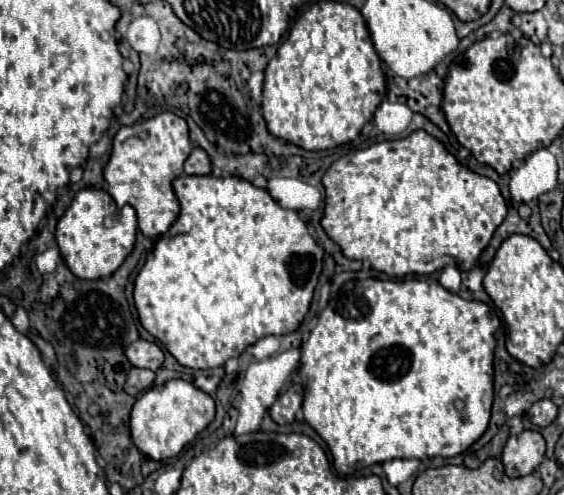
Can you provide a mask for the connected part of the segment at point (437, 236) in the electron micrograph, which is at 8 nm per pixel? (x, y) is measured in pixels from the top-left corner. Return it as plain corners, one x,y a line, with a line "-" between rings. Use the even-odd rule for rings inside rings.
423,130
339,158
329,166
321,182
325,188
325,212
321,216
325,234
339,244
343,256
365,260
375,270
393,278
433,274
447,264
457,266
459,270
469,270
507,214
497,184
491,178
461,166
441,142

